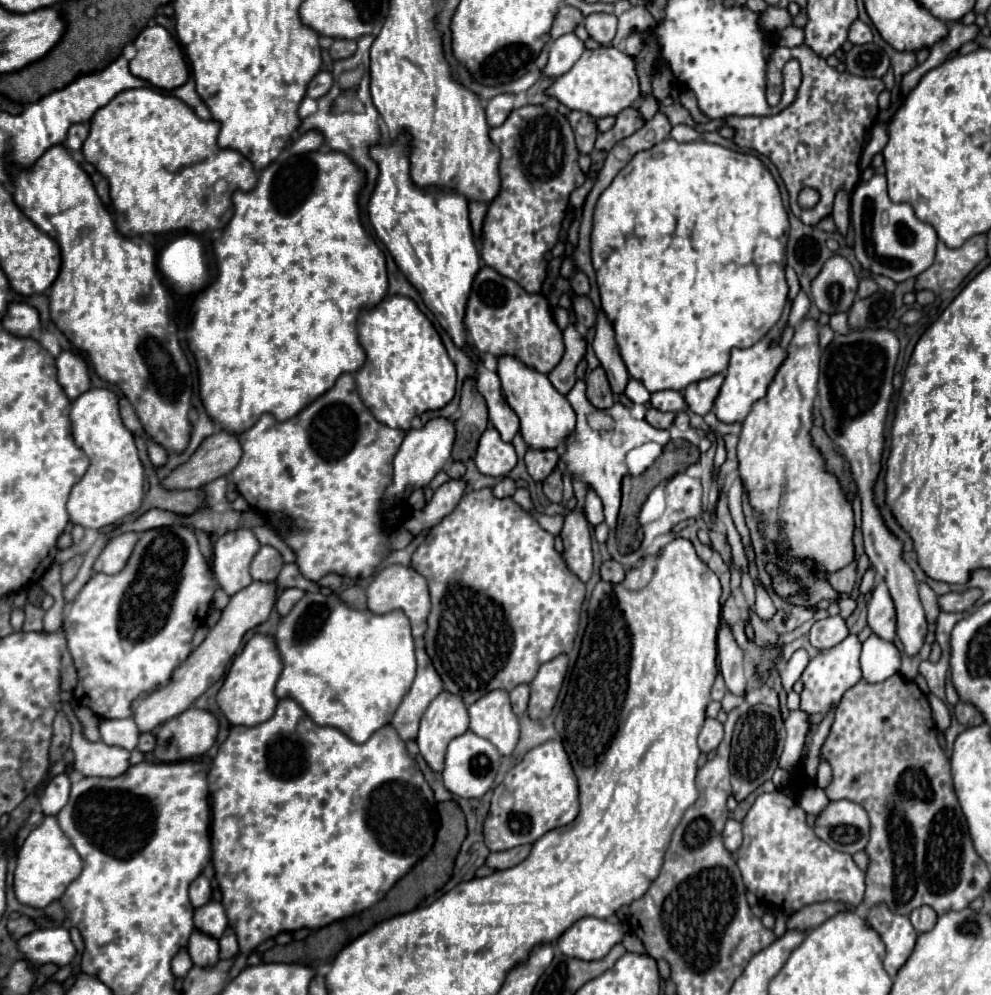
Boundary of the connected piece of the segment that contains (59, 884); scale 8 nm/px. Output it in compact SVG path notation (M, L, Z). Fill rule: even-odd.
M46 816L38 828L30 832L26 838L14 870L14 892L16 898L22 904L34 906L34 908L46 908L48 904L56 902L68 884L78 878L82 872L82 860L78 858L78 852L74 846L70 846L70 840L62 834L58 822L54 816Z

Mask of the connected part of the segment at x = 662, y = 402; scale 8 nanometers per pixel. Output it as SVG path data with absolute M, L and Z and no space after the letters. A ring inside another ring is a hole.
M676 390L654 392L652 398L650 398L650 402L652 402L654 408L658 408L662 412L680 412L680 410L686 408L682 392L676 392Z

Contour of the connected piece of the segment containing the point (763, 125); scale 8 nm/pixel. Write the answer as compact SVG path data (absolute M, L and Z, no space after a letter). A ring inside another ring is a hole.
M774 46L768 58L768 72L780 72L790 58L796 58L802 68L802 84L796 100L774 116L728 116L724 118L724 124L736 130L734 142L738 146L752 148L772 160L790 194L790 208L794 216L798 216L804 224L814 226L832 214L832 204L840 190L852 192L860 182L858 160L866 132L878 116L878 94L882 92L882 80L868 78L866 96L866 78L830 68L826 60L818 58L808 46ZM802 188L814 188L820 194L820 202L814 208L804 210L798 206L798 194Z

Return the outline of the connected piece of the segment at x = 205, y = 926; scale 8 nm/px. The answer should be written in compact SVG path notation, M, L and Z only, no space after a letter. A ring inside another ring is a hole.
M208 902L206 906L200 906L198 910L194 910L194 926L196 930L212 938L220 938L228 926L224 906L218 902Z

